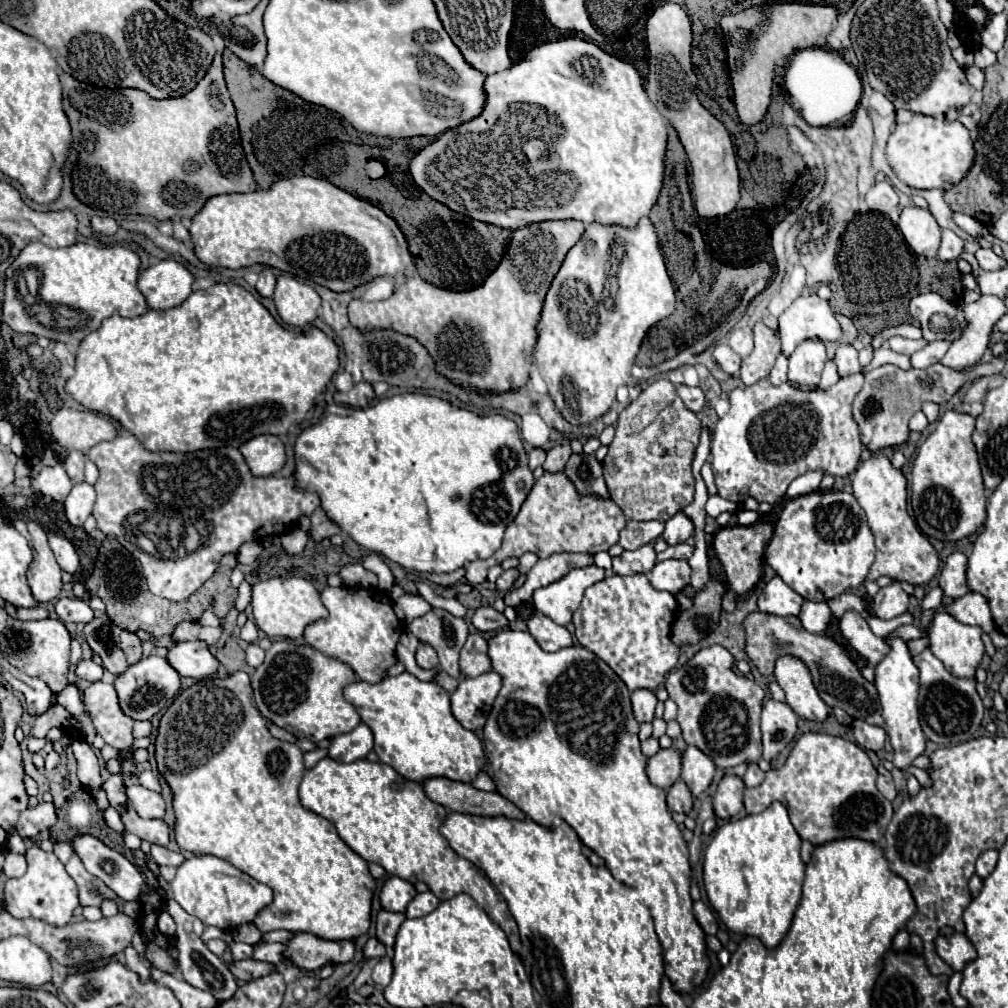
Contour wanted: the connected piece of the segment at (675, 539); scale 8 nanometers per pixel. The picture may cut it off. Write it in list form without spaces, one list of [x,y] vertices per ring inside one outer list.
[[[677,512],[673,518],[669,518],[665,522],[665,530],[661,534],[661,538],[669,544],[669,546],[675,546],[675,544],[681,544],[681,542],[687,542],[689,538],[693,536],[693,522]]]

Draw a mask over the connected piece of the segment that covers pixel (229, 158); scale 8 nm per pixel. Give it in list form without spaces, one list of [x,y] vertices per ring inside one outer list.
[[[223,46],[217,50],[205,78],[189,94],[167,100],[153,100],[143,90],[133,88],[97,88],[77,82],[65,72],[59,74],[63,84],[63,108],[73,128],[73,146],[79,152],[79,164],[75,166],[71,178],[75,196],[81,202],[121,216],[143,214],[157,220],[191,220],[203,204],[217,194],[257,190],[257,182],[241,146],[235,106],[223,80],[221,54]]]

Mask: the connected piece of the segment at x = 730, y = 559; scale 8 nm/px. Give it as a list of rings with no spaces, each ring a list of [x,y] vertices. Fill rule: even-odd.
[[[757,522],[753,526],[733,526],[733,528],[723,528],[715,534],[713,546],[715,552],[723,564],[727,582],[729,582],[729,590],[725,592],[723,598],[723,610],[727,614],[731,614],[737,606],[737,595],[744,595],[750,592],[755,586],[755,582],[759,582],[761,572],[763,572],[763,552],[765,546],[769,542],[769,538],[773,536],[773,526],[769,522]]]

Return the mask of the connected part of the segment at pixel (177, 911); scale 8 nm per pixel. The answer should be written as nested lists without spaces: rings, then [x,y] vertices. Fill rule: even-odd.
[[[149,862],[149,870],[159,878],[159,884],[167,890],[165,910],[167,910],[167,912],[173,916],[173,920],[177,922],[175,948],[177,948],[177,964],[179,964],[179,970],[181,970],[183,978],[185,978],[191,986],[201,988],[201,990],[213,994],[219,1002],[229,1000],[229,998],[235,994],[235,990],[237,990],[237,982],[235,982],[235,976],[229,972],[227,964],[225,964],[221,958],[217,958],[217,956],[207,948],[207,944],[201,940],[201,934],[203,934],[203,930],[205,930],[205,924],[203,924],[197,916],[187,914],[187,912],[175,902],[175,898],[173,898],[173,894],[171,894],[171,890],[169,890],[169,884],[161,878],[161,874],[159,874],[159,866],[157,866],[155,862]]]

